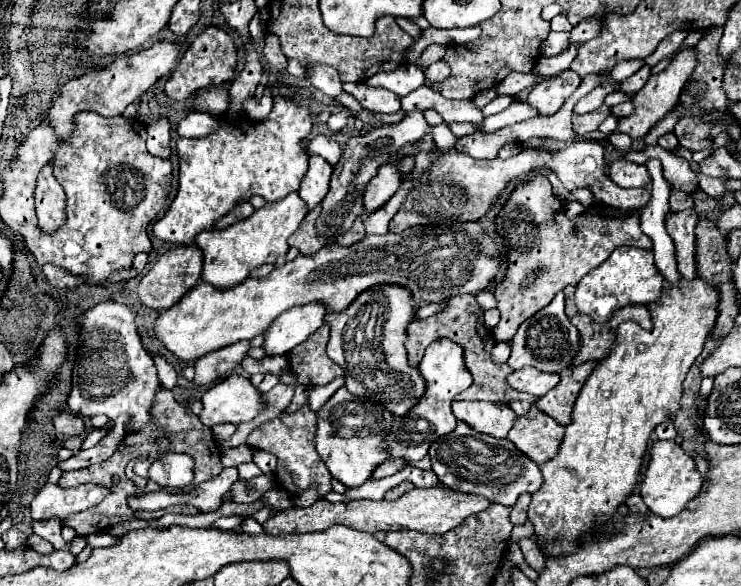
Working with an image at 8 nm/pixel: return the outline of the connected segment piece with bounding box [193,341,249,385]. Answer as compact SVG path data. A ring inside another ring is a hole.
M239 341L227 345L219 351L211 351L211 355L203 355L203 359L195 361L195 385L213 385L219 383L221 377L227 377L235 371L235 367L243 361L249 351L247 341Z

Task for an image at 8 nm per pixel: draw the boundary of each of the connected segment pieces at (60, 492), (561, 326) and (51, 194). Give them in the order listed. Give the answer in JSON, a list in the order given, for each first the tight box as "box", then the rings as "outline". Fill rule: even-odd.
[{"box":[31,483,109,521],"outline":[[[47,483],[31,501],[31,519],[47,521],[47,519],[67,519],[73,513],[95,507],[103,501],[109,491],[99,485],[79,485],[79,487],[59,487],[55,483]]]},{"box":[509,295,579,373],"outline":[[[555,295],[553,301],[543,307],[541,311],[537,311],[531,319],[527,319],[517,335],[511,339],[511,357],[509,357],[509,365],[513,369],[523,369],[525,365],[531,365],[539,371],[547,371],[547,373],[561,373],[569,367],[571,359],[575,357],[577,349],[579,349],[579,333],[577,329],[569,323],[569,317],[563,311],[565,307],[565,295]]]},{"box":[35,161,65,231],"outline":[[[49,161],[47,167],[43,167],[37,175],[37,187],[35,187],[35,205],[37,205],[37,217],[39,227],[43,231],[55,231],[65,221],[65,193],[57,179],[53,177],[53,163]]]}]

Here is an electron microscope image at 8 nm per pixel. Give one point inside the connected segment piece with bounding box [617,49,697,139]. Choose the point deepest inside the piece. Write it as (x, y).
(661, 93)

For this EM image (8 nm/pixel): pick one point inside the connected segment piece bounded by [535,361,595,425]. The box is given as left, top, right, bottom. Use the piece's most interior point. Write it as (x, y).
(558, 403)

